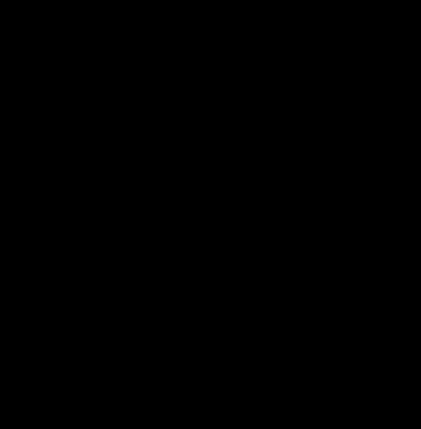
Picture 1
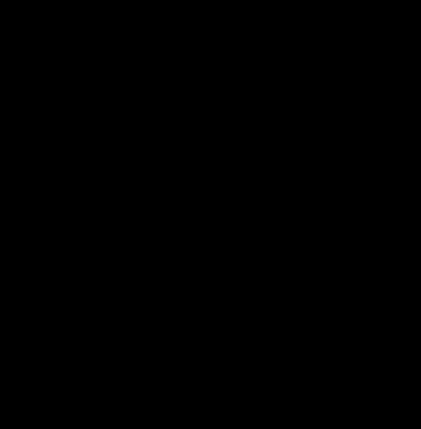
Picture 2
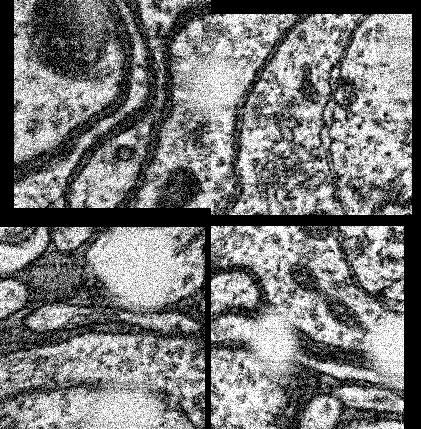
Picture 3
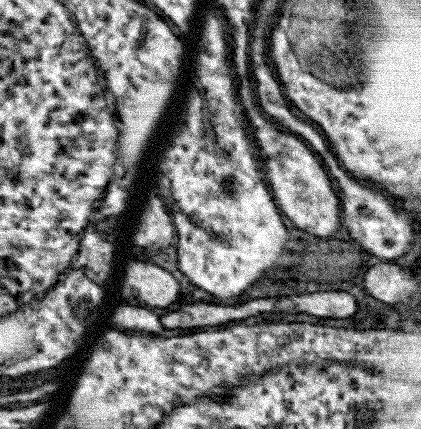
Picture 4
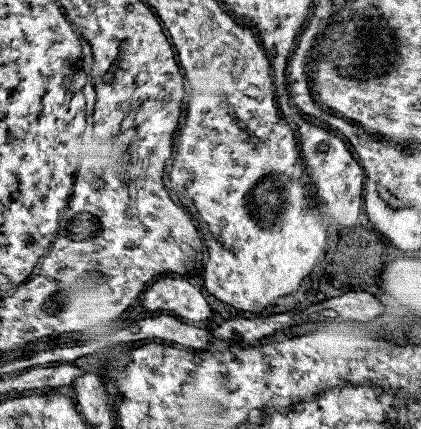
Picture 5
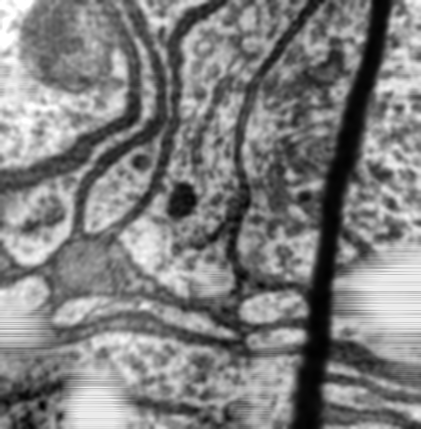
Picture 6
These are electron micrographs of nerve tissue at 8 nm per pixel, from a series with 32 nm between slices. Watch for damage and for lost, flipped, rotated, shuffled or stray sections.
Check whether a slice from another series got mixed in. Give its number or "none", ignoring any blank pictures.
none

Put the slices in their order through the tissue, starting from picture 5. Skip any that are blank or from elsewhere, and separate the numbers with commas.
5, 3, 6, 4

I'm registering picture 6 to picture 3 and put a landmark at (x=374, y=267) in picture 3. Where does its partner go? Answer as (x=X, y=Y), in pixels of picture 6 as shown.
(x=389, y=237)

